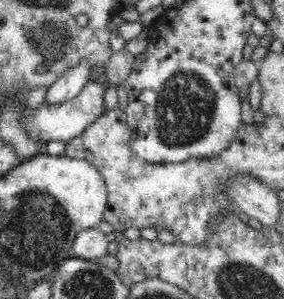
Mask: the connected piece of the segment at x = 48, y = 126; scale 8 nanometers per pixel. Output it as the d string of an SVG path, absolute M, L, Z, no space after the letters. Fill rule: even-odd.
M88 81L84 88L72 100L60 102L60 104L48 104L44 102L33 111L25 109L26 102L20 102L20 116L18 121L22 123L24 131L35 140L40 138L45 142L60 140L69 143L72 139L80 136L92 122L96 122L105 113L104 94L106 84L103 81Z

